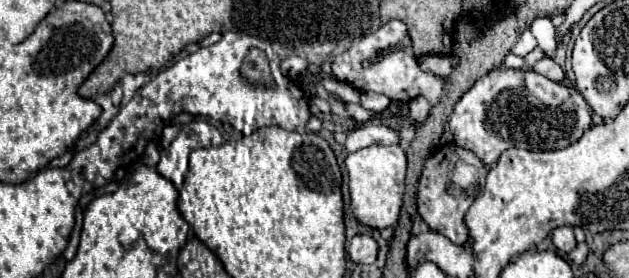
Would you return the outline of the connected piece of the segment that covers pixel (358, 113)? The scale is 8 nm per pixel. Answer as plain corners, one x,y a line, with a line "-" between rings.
346,105
346,111
348,111
348,115
352,117
352,119
356,119
356,121
360,121
360,123
366,123
374,113
370,113
370,111
366,111
364,107
360,107
360,105

